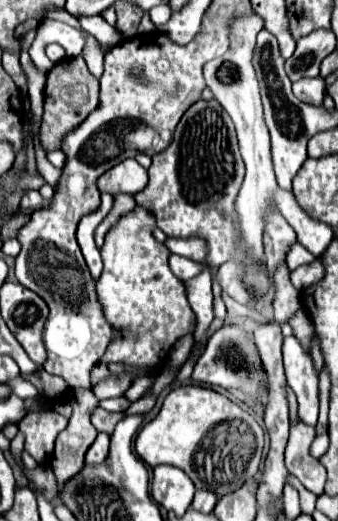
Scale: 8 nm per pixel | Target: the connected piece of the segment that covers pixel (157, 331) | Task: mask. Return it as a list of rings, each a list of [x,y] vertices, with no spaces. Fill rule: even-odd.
[[[137,205],[105,235],[103,275],[97,281],[97,295],[107,321],[121,331],[99,363],[123,363],[135,369],[161,367],[175,341],[195,331],[195,313],[189,307],[185,283],[169,269],[171,251],[153,237],[155,215]]]

